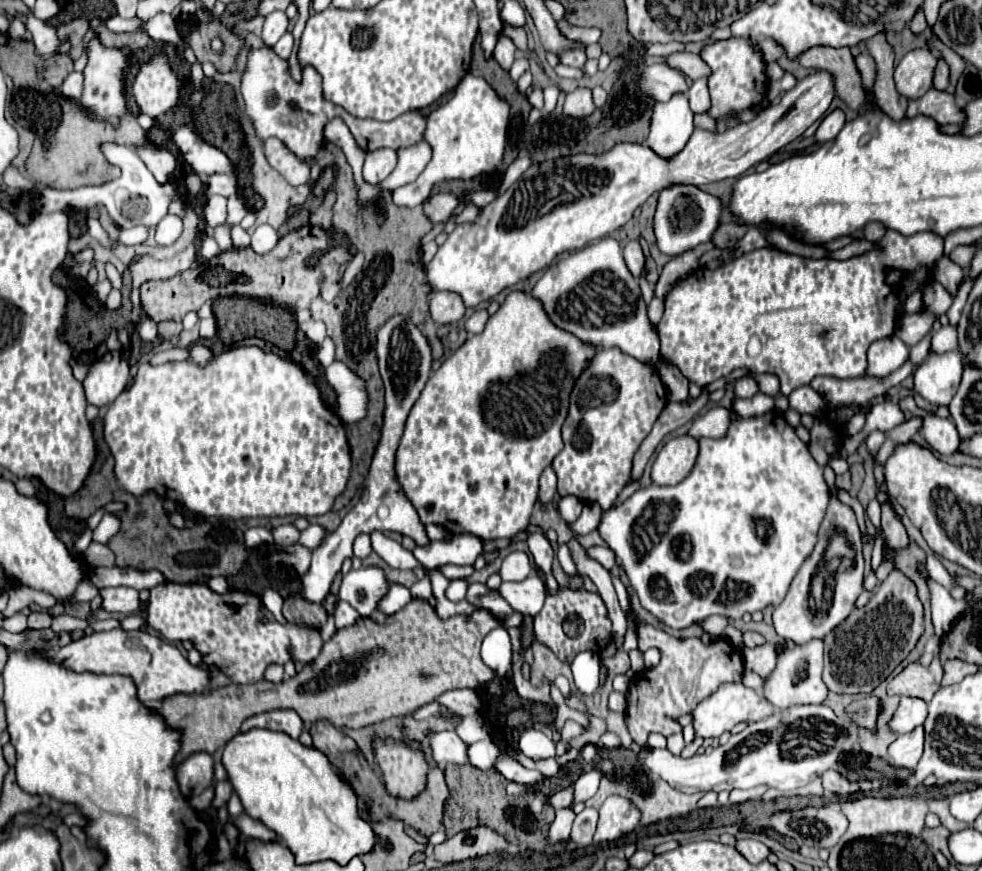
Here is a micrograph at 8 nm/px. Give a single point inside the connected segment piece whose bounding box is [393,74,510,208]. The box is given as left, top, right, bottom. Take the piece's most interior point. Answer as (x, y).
(468, 133)

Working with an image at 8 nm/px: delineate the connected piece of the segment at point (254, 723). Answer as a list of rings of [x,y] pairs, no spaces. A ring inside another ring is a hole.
[[[271,710],[271,712],[263,712],[247,718],[241,726],[241,732],[249,732],[253,728],[277,730],[277,732],[289,734],[291,738],[299,738],[303,730],[303,720],[295,710]]]

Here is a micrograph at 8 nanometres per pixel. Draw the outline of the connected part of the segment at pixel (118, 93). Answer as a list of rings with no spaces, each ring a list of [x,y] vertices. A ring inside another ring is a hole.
[[[95,34],[87,42],[87,64],[83,68],[83,94],[79,104],[97,118],[107,116],[125,116],[131,114],[125,100],[125,70],[129,66],[129,56],[123,48],[107,48],[101,44],[99,36]]]

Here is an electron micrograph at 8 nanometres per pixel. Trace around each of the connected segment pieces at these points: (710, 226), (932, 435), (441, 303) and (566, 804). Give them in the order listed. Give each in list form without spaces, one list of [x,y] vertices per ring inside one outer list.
[[[671,186],[663,190],[659,194],[659,204],[655,212],[655,236],[659,250],[663,254],[677,256],[701,242],[709,242],[711,234],[719,224],[719,214],[721,214],[719,198],[701,192],[695,186]]]
[[[935,414],[923,416],[923,428],[921,428],[925,444],[939,452],[939,454],[953,454],[957,452],[957,446],[961,442],[957,428],[953,426],[953,420],[949,418],[937,418]]]
[[[433,292],[431,316],[437,324],[457,324],[465,316],[465,304],[453,292]]]
[[[573,786],[563,788],[557,794],[549,796],[549,804],[555,808],[571,808],[573,806]]]

